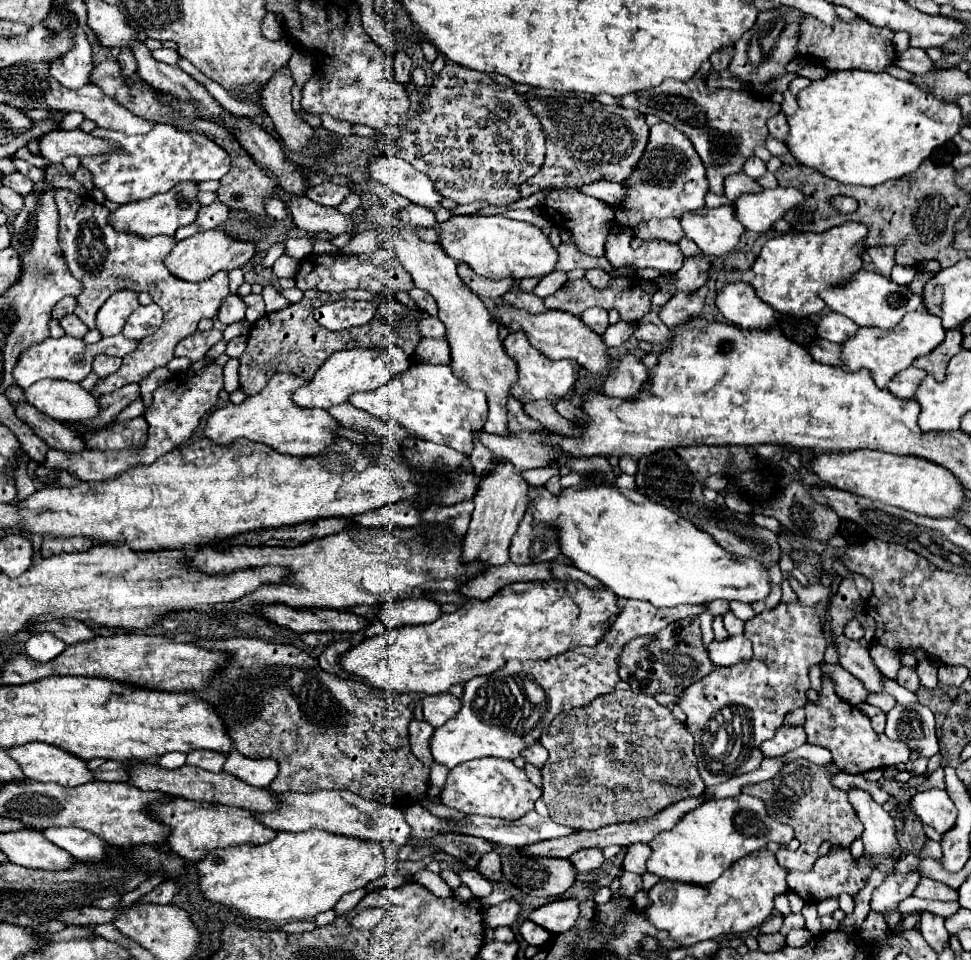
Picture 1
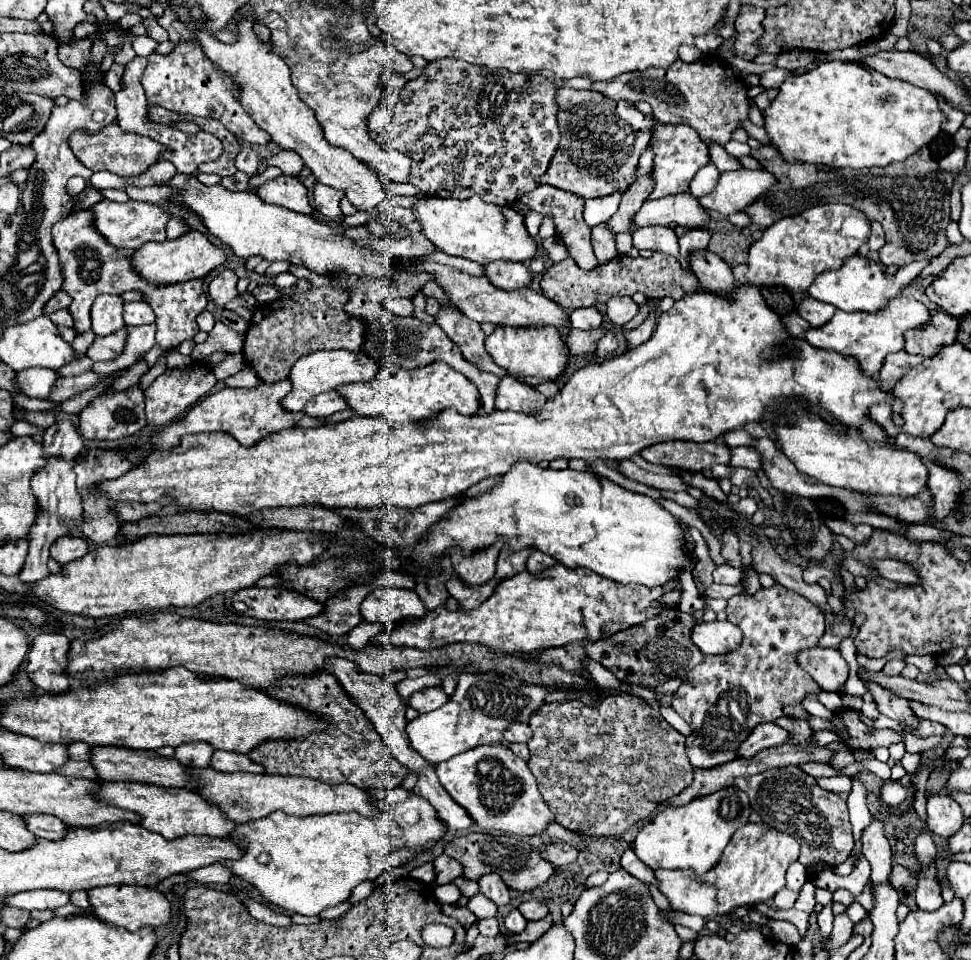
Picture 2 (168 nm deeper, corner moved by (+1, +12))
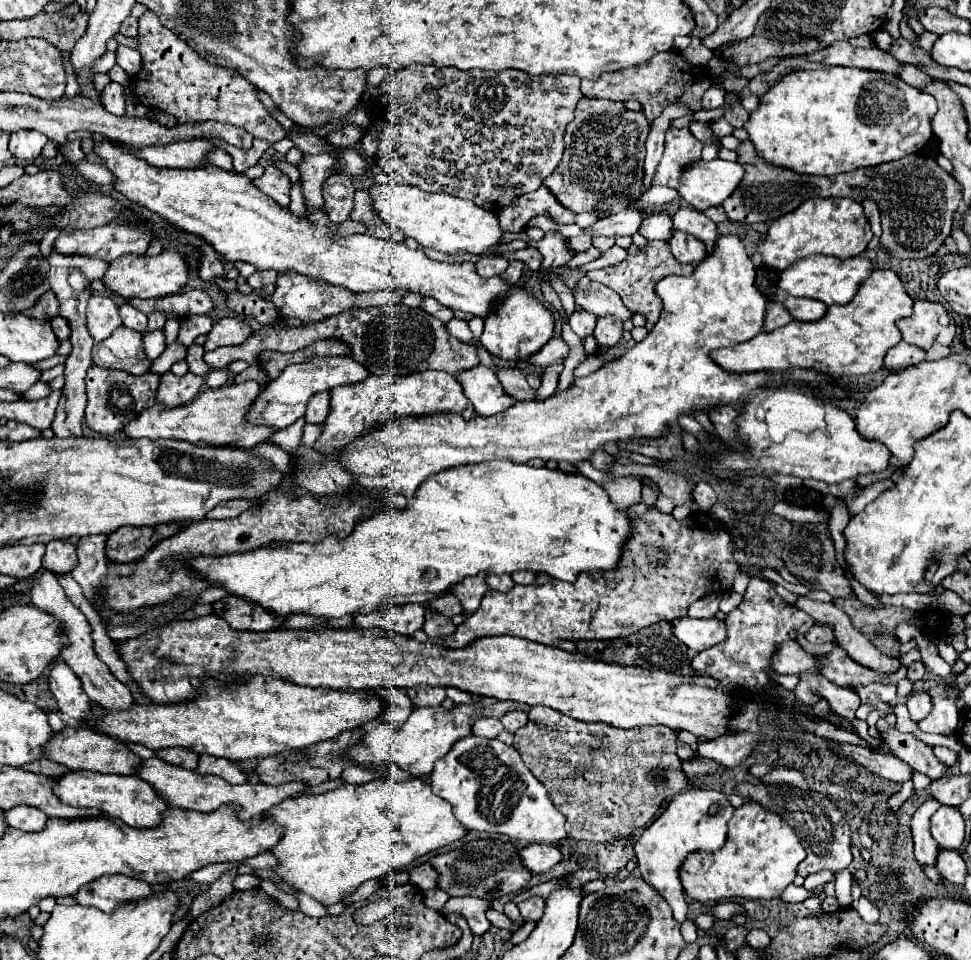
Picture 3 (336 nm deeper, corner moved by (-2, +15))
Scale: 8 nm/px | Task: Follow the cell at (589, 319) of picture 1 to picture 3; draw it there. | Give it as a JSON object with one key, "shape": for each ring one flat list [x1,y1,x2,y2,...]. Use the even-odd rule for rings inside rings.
{"shape":[[574,311,572,315,570,315,570,327,572,327,572,331,580,337,580,339,584,339,584,337,588,337,588,335,592,335,592,331,594,331,594,325,596,325,596,315,592,315,592,313,588,313,588,311]]}

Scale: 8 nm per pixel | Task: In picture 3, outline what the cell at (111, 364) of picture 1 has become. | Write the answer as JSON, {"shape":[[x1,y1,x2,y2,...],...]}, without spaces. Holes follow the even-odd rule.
{"shape":[[118,327,108,339,100,341,92,349,94,363,108,369,122,369,132,375,144,375,150,371,150,359,144,353,144,341,134,329]]}

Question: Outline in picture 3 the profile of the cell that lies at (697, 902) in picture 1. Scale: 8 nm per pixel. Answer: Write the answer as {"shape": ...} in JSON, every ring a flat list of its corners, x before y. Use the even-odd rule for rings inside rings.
{"shape":[[744,803,738,807,728,823,728,839,716,853,694,851,680,869,680,881,684,891,700,901,722,899,776,899,782,889,796,877,798,863,806,857,806,851,794,833,794,829,772,811,758,803]]}

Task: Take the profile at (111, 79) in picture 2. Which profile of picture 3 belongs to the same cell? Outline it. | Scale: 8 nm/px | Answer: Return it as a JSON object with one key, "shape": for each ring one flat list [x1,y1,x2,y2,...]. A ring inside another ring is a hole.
{"shape":[[118,83,106,85,104,91,100,93,100,103,110,113,124,117,126,115,126,95,124,95,124,87,118,85]]}

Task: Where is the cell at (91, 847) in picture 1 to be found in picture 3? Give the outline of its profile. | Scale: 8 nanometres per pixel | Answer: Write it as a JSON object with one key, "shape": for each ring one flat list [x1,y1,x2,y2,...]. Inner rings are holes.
{"shape":[[12,807,6,811,6,825,22,831,38,831,46,825,46,813,34,809,34,807]]}

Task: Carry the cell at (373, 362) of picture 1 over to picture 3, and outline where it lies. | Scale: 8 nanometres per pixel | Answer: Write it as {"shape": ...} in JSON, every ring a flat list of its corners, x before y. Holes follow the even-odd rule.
{"shape":[[314,357,312,361,306,363,296,363,286,367,278,379,270,381,262,393,256,397,254,405,250,405,246,413,246,421,254,425,266,425,274,429,286,429,292,425,296,419,300,419,306,411,306,403,312,395,320,391,328,391,338,385,348,385,348,383,360,383,362,379,368,377,368,371,358,365,352,357]]}

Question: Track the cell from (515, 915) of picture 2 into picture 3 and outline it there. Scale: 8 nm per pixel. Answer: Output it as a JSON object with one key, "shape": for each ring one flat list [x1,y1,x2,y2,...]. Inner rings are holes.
{"shape":[[488,909,488,911,486,911,486,917,488,917,490,925,494,925,494,927,498,927,498,929,508,929,508,927,510,927,510,919,508,919,504,913,498,913,498,911,494,911,494,909]]}

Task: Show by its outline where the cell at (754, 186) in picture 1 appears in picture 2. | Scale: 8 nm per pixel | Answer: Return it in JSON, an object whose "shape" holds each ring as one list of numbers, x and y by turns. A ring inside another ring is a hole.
{"shape":[[719,144,709,146,709,156,711,156,711,162,717,166,717,170,719,170,721,174,743,168,743,166,741,166,741,162,739,162,739,160,735,160,733,156,729,156,729,154,723,150,723,146,719,146]]}

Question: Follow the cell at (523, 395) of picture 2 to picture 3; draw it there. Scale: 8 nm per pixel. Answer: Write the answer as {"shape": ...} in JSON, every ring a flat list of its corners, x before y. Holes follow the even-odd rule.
{"shape":[[482,363,474,369,458,373,456,381,462,385,468,401,474,405,476,415,490,417,510,407,510,403,514,403,510,401,510,397,506,397,506,393,502,393,502,385,498,385,494,371]]}

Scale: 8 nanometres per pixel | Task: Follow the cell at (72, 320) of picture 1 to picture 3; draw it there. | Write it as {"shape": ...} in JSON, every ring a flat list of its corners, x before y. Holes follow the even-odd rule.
{"shape":[[62,317,50,319,50,325,52,325,52,331,58,341,64,341,70,337,70,327,66,327,66,321,62,321]]}

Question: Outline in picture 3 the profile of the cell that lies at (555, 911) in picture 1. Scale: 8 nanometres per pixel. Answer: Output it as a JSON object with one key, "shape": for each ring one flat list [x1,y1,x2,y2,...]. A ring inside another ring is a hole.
{"shape":[[530,897,522,903,518,903,518,909,526,921,538,921,538,917,542,917,544,899,542,897]]}

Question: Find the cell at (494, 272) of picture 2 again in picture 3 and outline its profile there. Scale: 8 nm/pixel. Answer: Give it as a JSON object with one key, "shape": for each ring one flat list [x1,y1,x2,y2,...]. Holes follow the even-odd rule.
{"shape":[[482,257,478,263,476,263,476,273,480,277,494,277,494,275,500,275,502,271,506,271,506,259,504,257]]}

